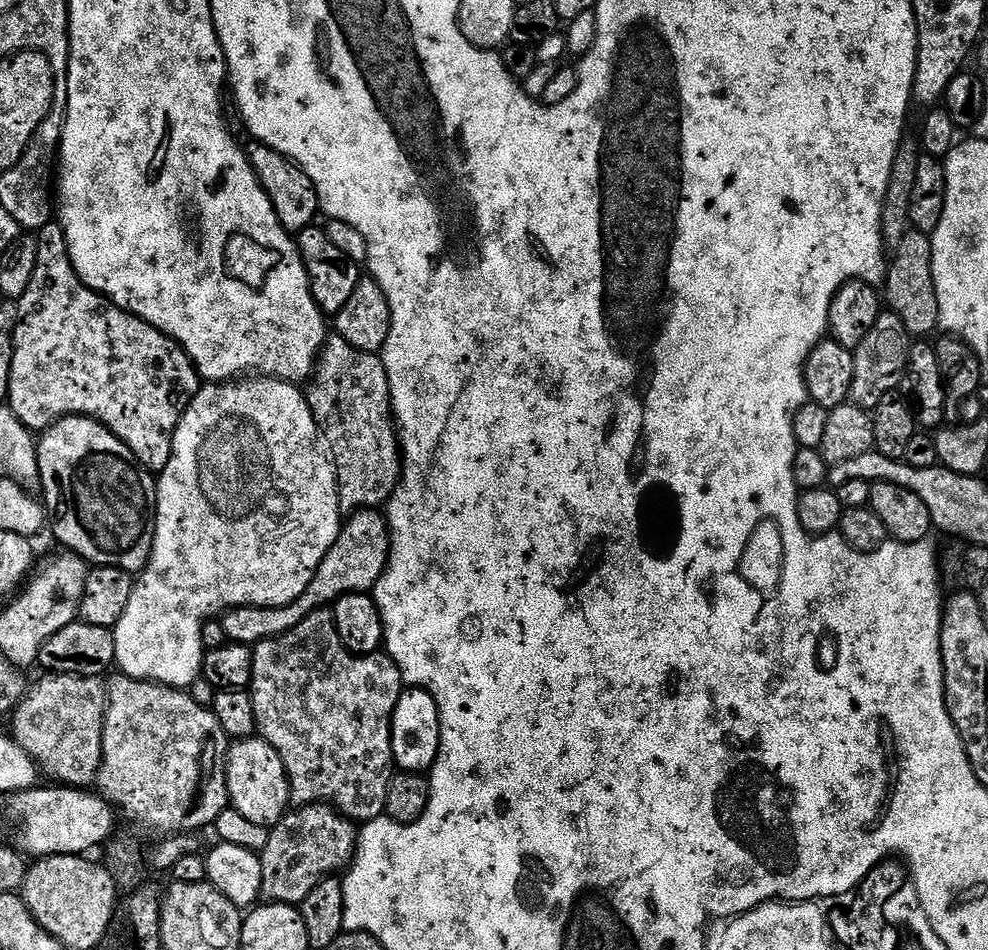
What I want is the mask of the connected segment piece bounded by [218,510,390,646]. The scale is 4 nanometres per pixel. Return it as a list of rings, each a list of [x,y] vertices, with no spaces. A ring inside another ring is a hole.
[[[361,510],[351,513],[343,521],[334,546],[330,546],[326,558],[322,558],[316,576],[304,593],[293,604],[288,604],[284,608],[242,606],[228,609],[218,620],[225,631],[226,640],[234,644],[255,646],[263,640],[286,634],[294,626],[298,626],[298,622],[305,620],[311,612],[331,605],[340,596],[351,592],[371,593],[388,563],[389,547],[388,521],[379,511]]]

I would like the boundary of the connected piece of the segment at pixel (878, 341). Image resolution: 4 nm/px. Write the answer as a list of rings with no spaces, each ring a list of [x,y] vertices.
[[[890,310],[881,311],[878,322],[862,338],[862,342],[853,351],[854,382],[850,386],[851,403],[865,410],[874,410],[882,398],[893,395],[896,388],[905,379],[908,371],[908,359],[914,340],[908,335],[906,326],[902,326],[902,318],[898,318]]]

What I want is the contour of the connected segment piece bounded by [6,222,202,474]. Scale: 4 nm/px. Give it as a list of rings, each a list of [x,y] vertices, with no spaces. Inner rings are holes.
[[[49,222],[45,228],[38,232],[38,262],[34,266],[34,278],[30,278],[30,286],[26,286],[26,294],[18,301],[20,308],[20,321],[16,328],[11,329],[12,345],[14,346],[14,362],[10,366],[10,386],[8,387],[7,407],[11,408],[12,413],[30,430],[44,430],[49,427],[50,420],[44,416],[32,416],[32,408],[40,408],[44,400],[52,400],[56,408],[60,408],[59,415],[66,416],[89,416],[93,420],[99,420],[105,428],[114,433],[125,446],[131,450],[132,455],[149,473],[159,474],[163,472],[165,466],[172,457],[172,435],[176,432],[176,427],[180,421],[180,415],[184,413],[186,401],[195,396],[202,387],[202,381],[196,371],[196,366],[191,358],[184,352],[176,341],[171,340],[165,332],[159,332],[154,326],[150,326],[142,318],[122,310],[116,304],[111,304],[108,297],[100,295],[92,288],[87,288],[81,281],[80,275],[74,270],[72,260],[68,256],[68,247],[64,241],[64,234],[60,230],[59,223]]]

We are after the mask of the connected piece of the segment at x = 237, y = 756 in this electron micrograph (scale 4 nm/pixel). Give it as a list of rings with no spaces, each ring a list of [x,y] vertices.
[[[262,738],[235,741],[226,755],[224,774],[231,807],[236,808],[242,818],[250,818],[250,822],[258,822],[258,826],[267,829],[284,819],[290,808],[288,775],[274,746],[270,746]]]

